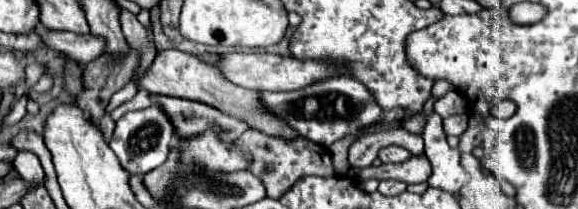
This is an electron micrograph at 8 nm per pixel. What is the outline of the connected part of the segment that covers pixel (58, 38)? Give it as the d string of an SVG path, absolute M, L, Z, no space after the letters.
M36 28L36 34L40 36L46 48L66 54L82 66L86 66L88 62L96 60L98 54L102 54L102 42L98 42L98 38L78 36L74 32L46 30L46 28Z

